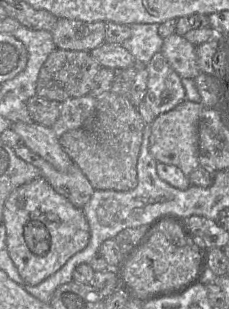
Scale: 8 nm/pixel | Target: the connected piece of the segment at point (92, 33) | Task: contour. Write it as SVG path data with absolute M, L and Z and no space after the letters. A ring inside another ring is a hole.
M59 18L51 31L59 49L91 51L105 42L105 22Z

